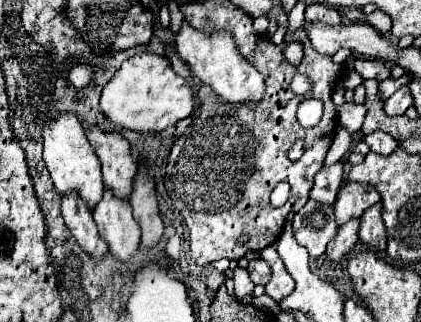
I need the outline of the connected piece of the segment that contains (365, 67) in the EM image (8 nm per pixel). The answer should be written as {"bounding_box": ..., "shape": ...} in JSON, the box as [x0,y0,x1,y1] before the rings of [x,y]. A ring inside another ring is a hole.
{"bounding_box":[354,58,390,80],"shape":[[[358,58],[354,68],[364,76],[364,78],[372,78],[372,80],[386,80],[390,78],[390,70],[382,60],[362,60]]]}

